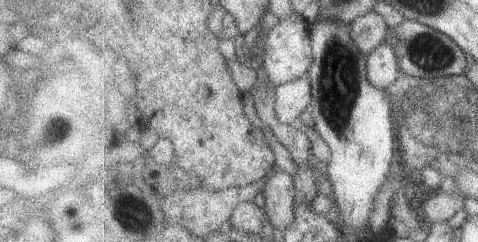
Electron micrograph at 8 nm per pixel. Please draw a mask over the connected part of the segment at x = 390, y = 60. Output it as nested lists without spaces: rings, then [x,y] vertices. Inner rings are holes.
[[[383,42],[371,55],[369,55],[369,81],[372,81],[375,84],[375,87],[381,87],[381,89],[387,89],[391,87],[397,79],[399,79],[400,73],[400,63],[397,61],[398,55],[397,51],[389,45],[387,42]]]

